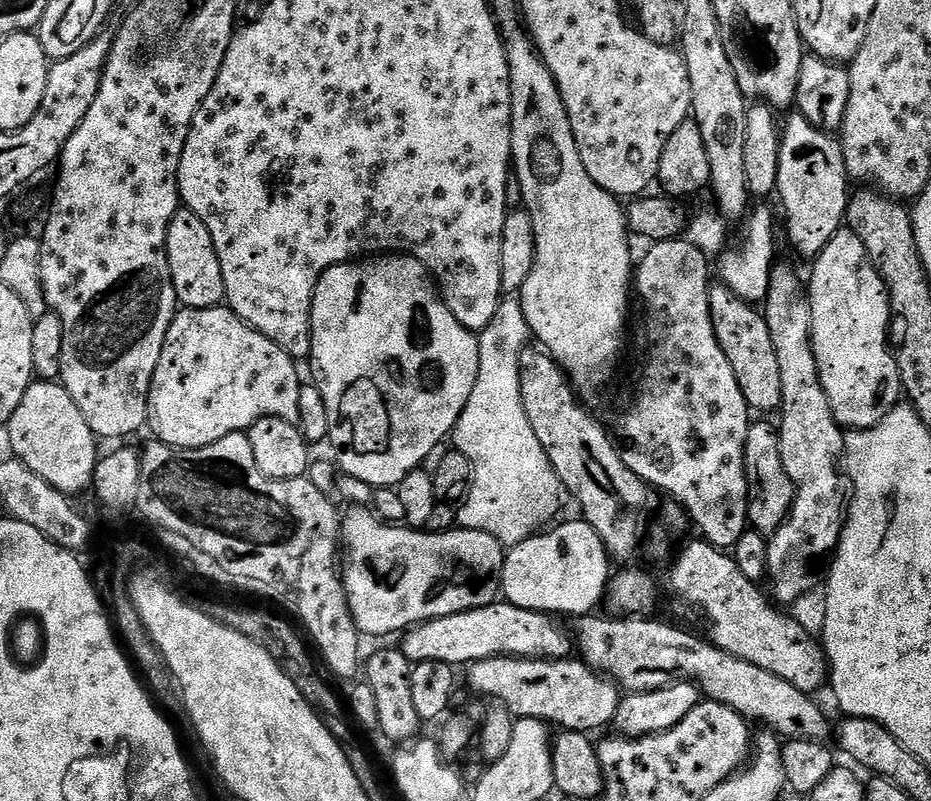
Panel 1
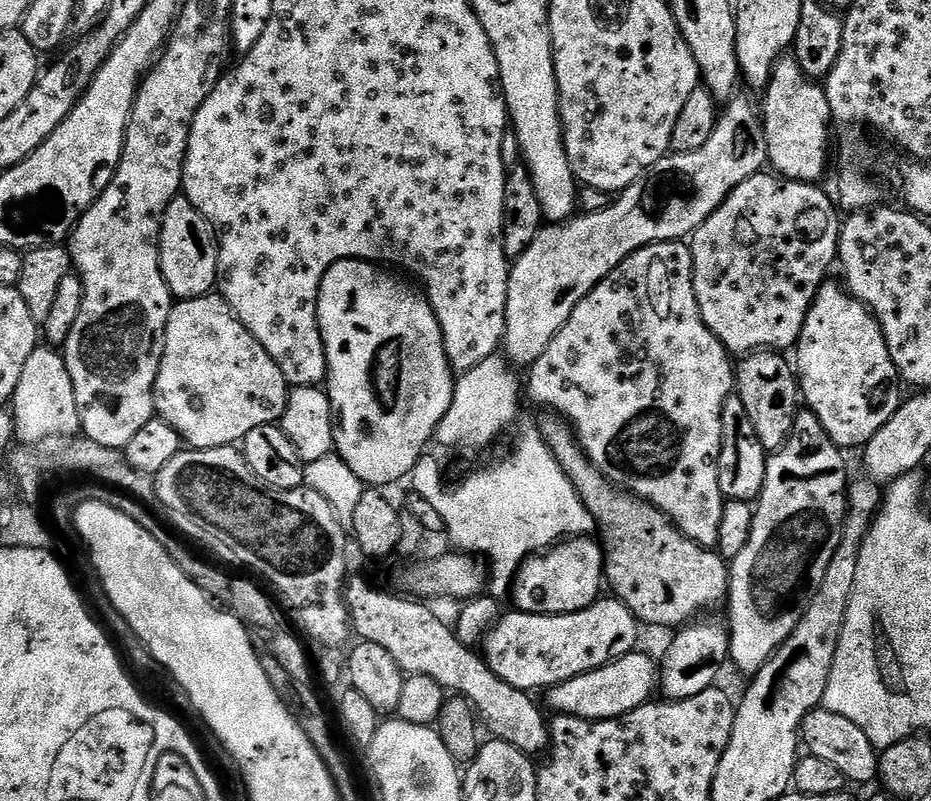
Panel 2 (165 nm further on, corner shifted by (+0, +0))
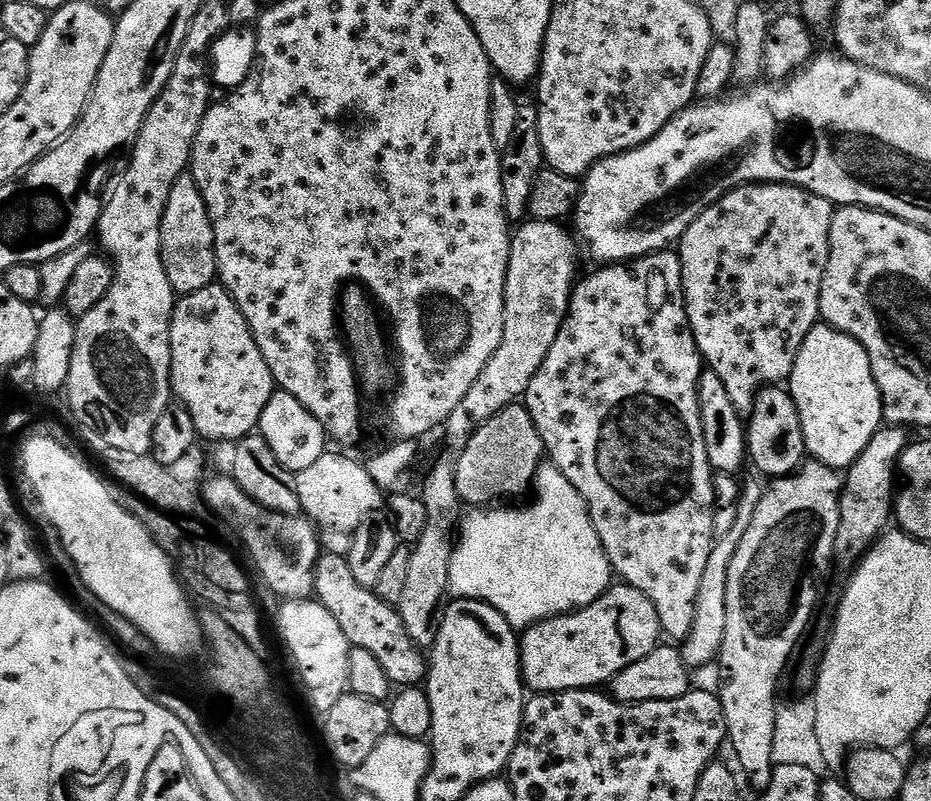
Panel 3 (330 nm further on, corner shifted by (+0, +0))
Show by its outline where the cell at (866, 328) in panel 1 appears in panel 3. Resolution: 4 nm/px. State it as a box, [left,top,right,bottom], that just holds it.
[786,322,885,470]

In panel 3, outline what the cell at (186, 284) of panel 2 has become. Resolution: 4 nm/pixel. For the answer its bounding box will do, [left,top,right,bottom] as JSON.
[160,174,217,297]

